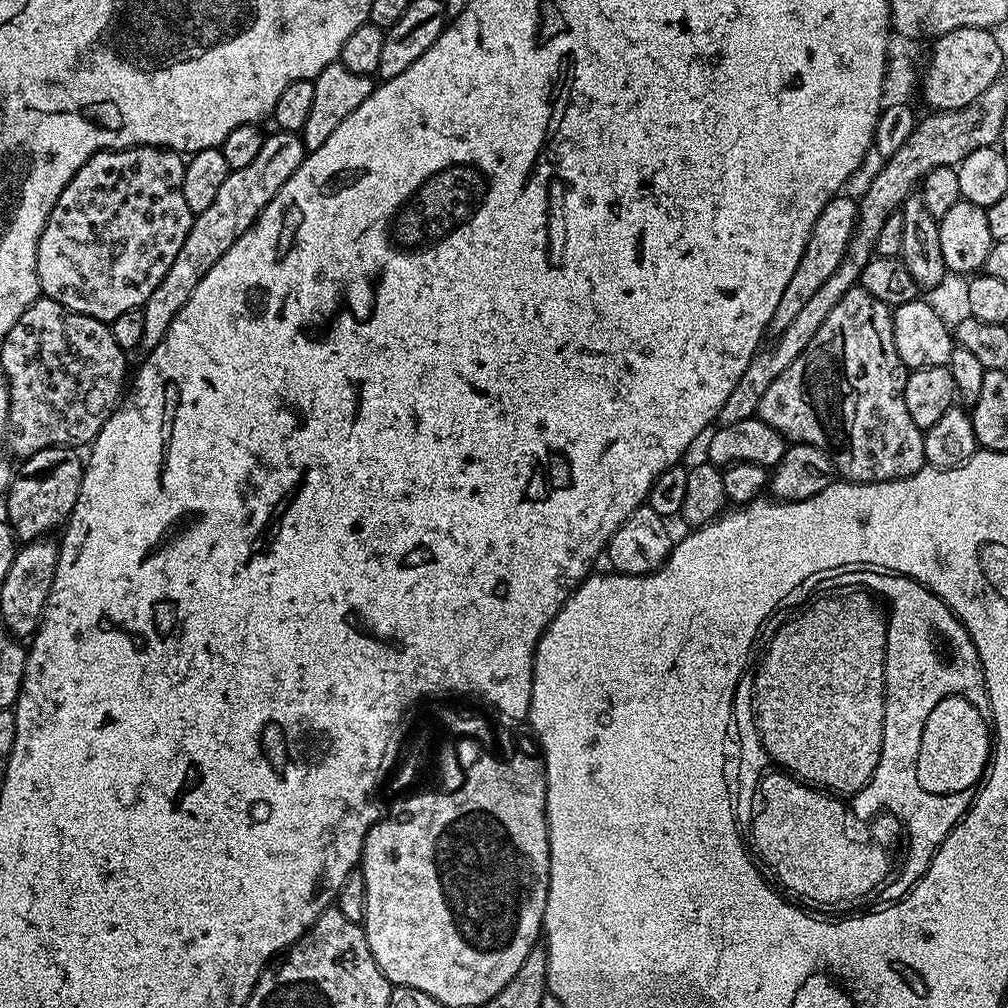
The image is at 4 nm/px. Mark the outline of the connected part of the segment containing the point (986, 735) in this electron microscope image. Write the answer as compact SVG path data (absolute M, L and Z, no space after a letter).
M948 696L926 718L919 746L917 767L918 784L930 794L945 796L973 789L982 779L991 759L992 734L985 713L963 696Z

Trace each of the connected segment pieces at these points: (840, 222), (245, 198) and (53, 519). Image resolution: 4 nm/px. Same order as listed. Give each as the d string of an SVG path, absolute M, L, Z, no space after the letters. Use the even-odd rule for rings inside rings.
M837 194L822 210L822 214L818 214L818 222L814 222L814 230L806 242L806 250L798 262L798 270L794 270L790 283L786 285L786 290L782 293L782 302L778 302L778 310L774 310L774 318L768 324L769 333L779 334L782 330L786 330L786 326L794 322L798 310L802 310L802 306L810 302L810 297L816 293L818 286L822 286L822 282L826 282L826 278L830 278L830 274L838 270L848 249L850 238L856 232L858 211L857 201L844 195Z
M273 131L265 135L262 142L262 150L258 150L258 155L247 165L241 168L233 168L228 173L226 182L218 189L218 194L206 210L195 213L190 234L186 234L186 242L182 242L182 250L178 250L178 258L174 258L174 263L170 270L166 270L166 278L158 282L158 290L150 294L150 298L142 309L144 313L144 326L142 329L142 342L140 348L151 350L162 342L162 338L168 332L170 322L186 306L190 294L194 294L194 286L246 234L249 226L256 221L263 208L282 190L282 186L298 170L298 166L304 161L306 149L304 141L297 133Z
M72 446L38 450L38 454L23 461L24 476L17 475L8 487L7 523L12 525L17 541L39 540L59 529L74 510L84 477L85 461Z

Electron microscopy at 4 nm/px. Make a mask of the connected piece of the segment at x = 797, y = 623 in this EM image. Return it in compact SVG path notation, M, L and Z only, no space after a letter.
M850 590L839 593L840 596L822 596L822 599L810 605L804 612L782 625L771 638L766 654L753 679L753 703L752 710L762 745L767 752L767 757L774 763L780 763L785 771L791 773L804 783L818 787L834 794L856 794L873 776L877 768L878 758L881 757L881 742L884 737L884 720L886 710L885 688L885 654L888 646L888 625L885 613L878 610L879 601L866 590Z

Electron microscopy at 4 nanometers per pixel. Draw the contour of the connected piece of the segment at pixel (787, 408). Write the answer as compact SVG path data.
M854 287L846 294L842 294L838 306L834 306L834 310L830 310L830 314L826 314L826 322L822 322L822 326L818 326L818 334L814 334L814 338L810 338L810 346L806 346L806 350L802 350L802 354L798 354L798 358L794 358L792 365L781 376L774 378L774 382L770 382L770 390L766 390L766 394L762 394L762 402L760 403L759 419L774 426L774 430L778 430L784 435L785 441L818 446L823 452L828 453L832 460L833 469L843 479L851 480L857 484L902 482L907 476L917 475L926 464L924 432L918 426L914 426L914 418L910 418L910 410L906 410L904 391L906 390L909 369L905 368L902 358L898 358L898 350L894 346L892 314L893 309L878 302L878 298L874 298L862 287Z

